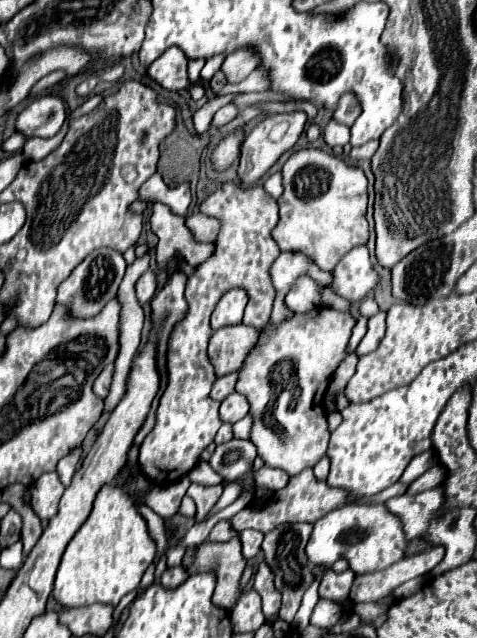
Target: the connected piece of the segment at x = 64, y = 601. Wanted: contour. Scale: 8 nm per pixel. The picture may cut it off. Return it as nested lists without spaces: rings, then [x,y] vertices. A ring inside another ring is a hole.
[[[116,484],[104,486],[94,502],[94,510],[70,540],[54,582],[52,596],[62,608],[82,608],[94,602],[116,606],[122,596],[136,590],[142,574],[156,558],[146,520],[138,514],[130,496]]]

